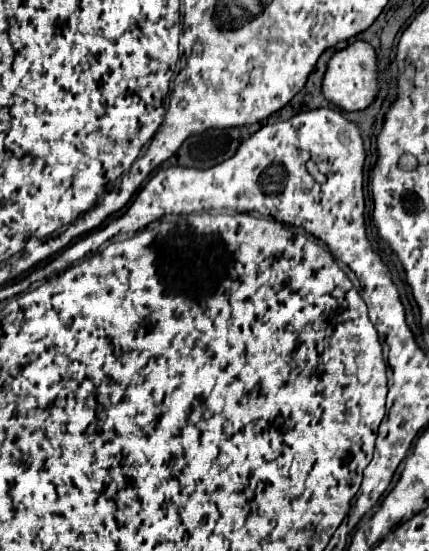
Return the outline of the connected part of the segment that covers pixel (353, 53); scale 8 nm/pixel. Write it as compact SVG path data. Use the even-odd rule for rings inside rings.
M356 41L350 47L334 53L334 57L328 63L324 81L322 81L322 91L328 101L332 101L336 107L344 111L360 111L372 105L376 99L380 85L378 85L378 57L376 51L370 43L366 41Z

